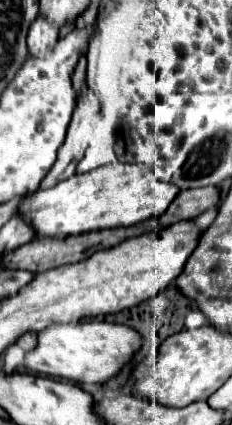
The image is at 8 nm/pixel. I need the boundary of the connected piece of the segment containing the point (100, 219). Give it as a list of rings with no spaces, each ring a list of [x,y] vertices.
[[[111,162],[111,164],[95,168],[91,172],[75,174],[69,180],[63,180],[49,190],[37,190],[35,194],[25,196],[19,206],[19,212],[25,212],[25,216],[35,226],[37,236],[73,236],[73,234],[101,230],[101,228],[133,226],[133,224],[143,222],[147,218],[157,218],[169,208],[169,204],[175,200],[177,194],[179,194],[179,190],[175,184],[157,180],[157,176],[145,164]]]

